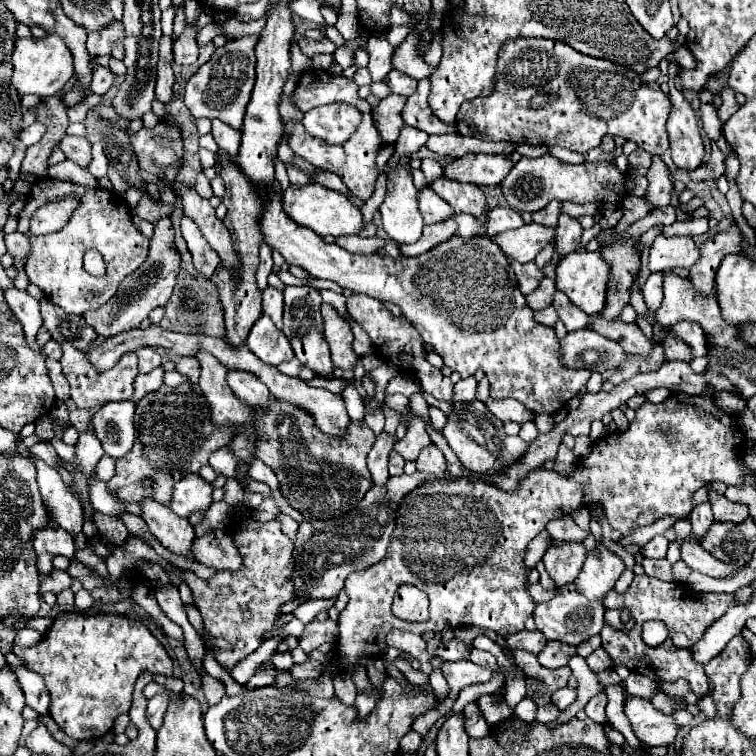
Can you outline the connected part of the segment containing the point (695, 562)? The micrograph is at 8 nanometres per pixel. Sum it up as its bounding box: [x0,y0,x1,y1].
[681,537,739,577]

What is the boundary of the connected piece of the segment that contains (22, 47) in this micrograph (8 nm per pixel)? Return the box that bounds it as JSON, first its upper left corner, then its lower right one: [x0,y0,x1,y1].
[11,35,73,97]

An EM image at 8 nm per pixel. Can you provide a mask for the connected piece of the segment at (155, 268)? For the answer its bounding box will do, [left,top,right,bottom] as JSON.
[83,217,181,337]

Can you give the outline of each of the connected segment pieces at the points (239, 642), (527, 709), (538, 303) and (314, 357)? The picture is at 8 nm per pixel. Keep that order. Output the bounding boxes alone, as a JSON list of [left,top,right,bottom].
[[185,513,295,669],[513,697,537,723],[525,279,557,311],[283,287,333,379]]

